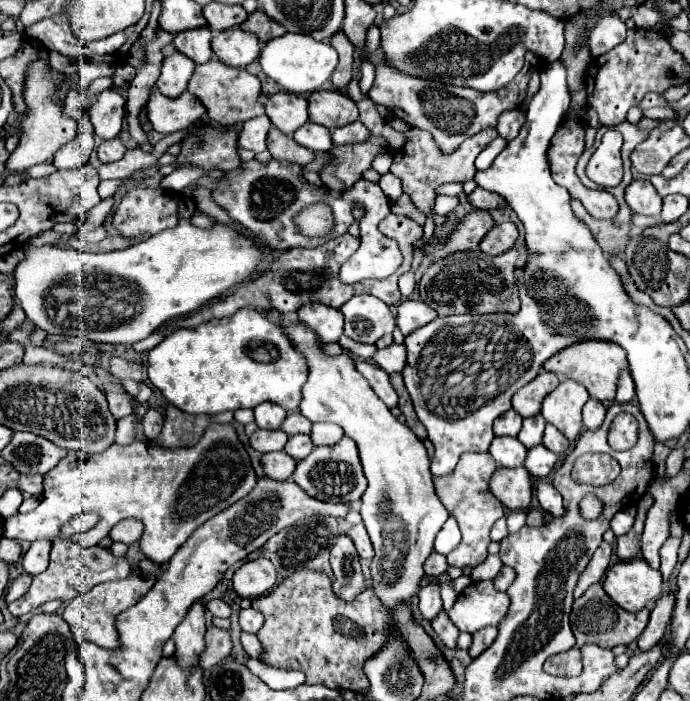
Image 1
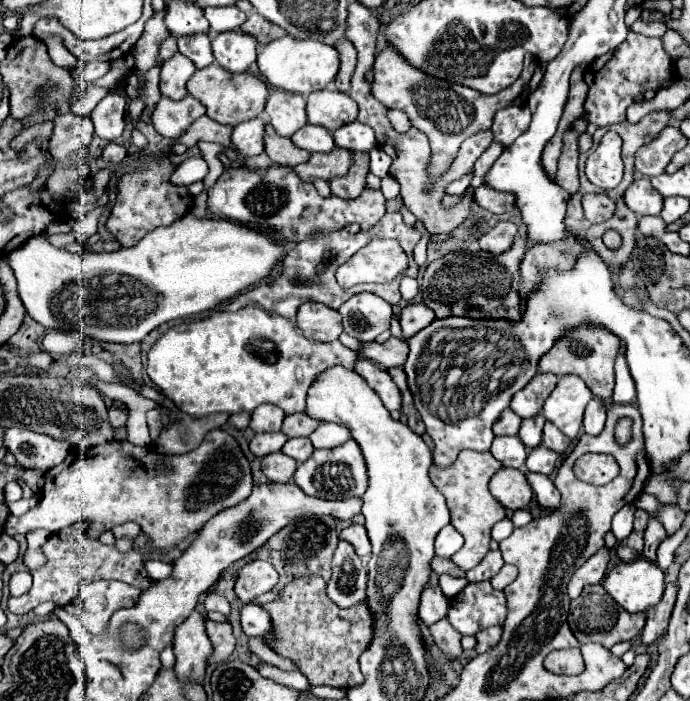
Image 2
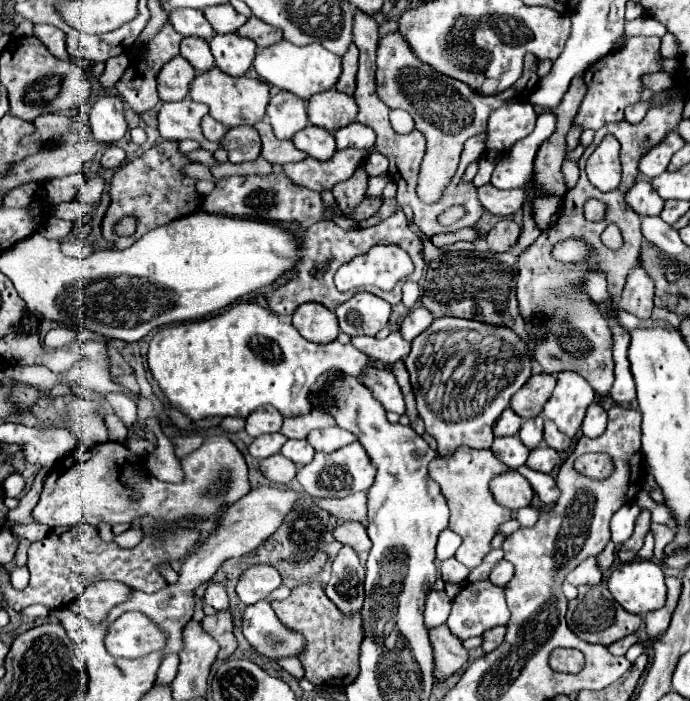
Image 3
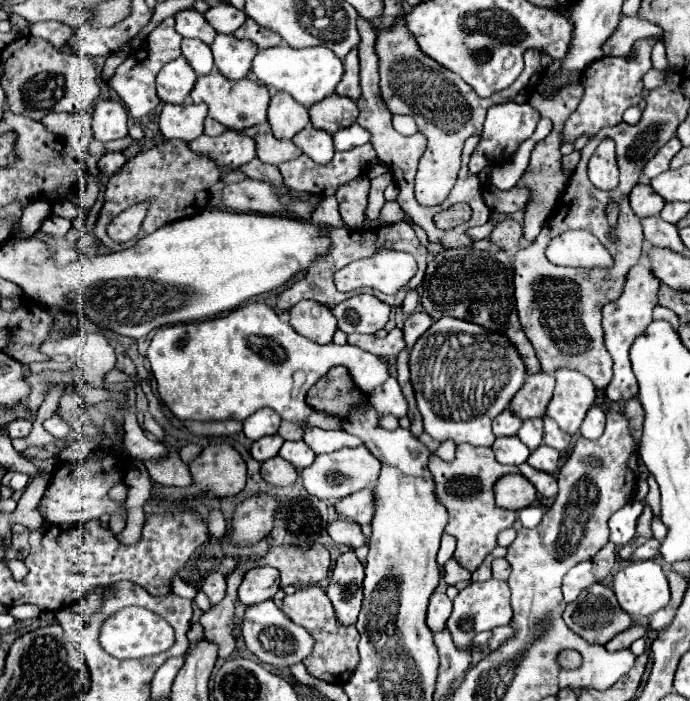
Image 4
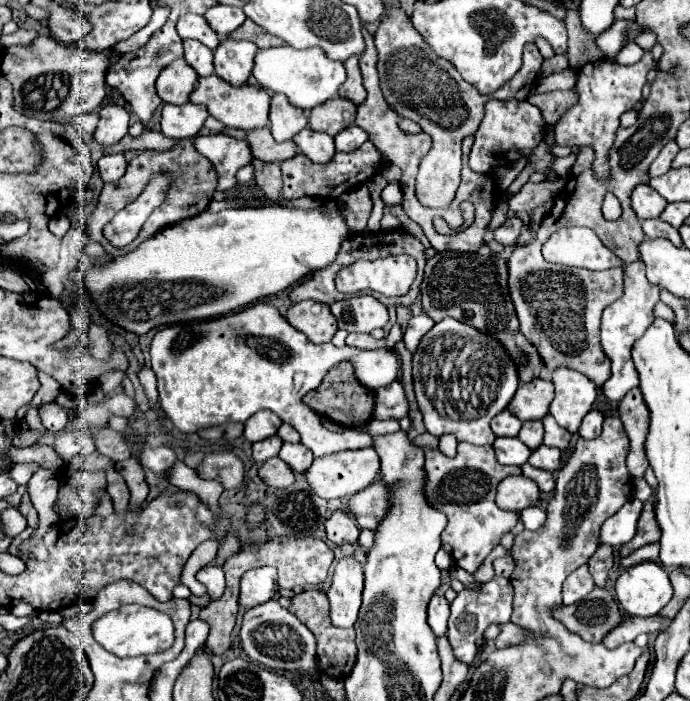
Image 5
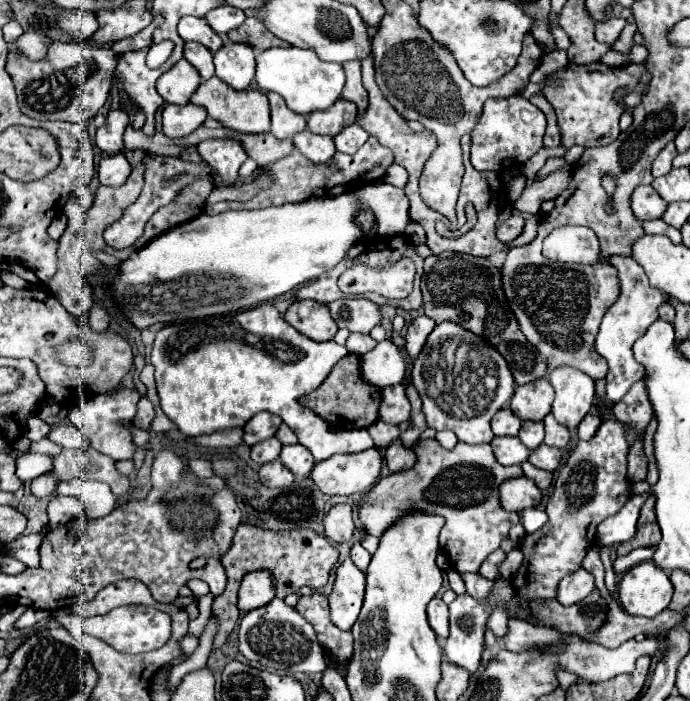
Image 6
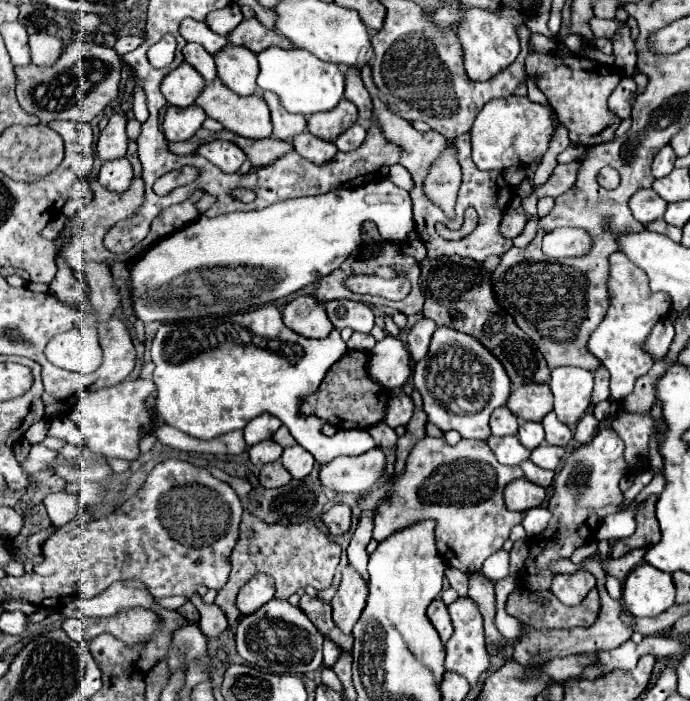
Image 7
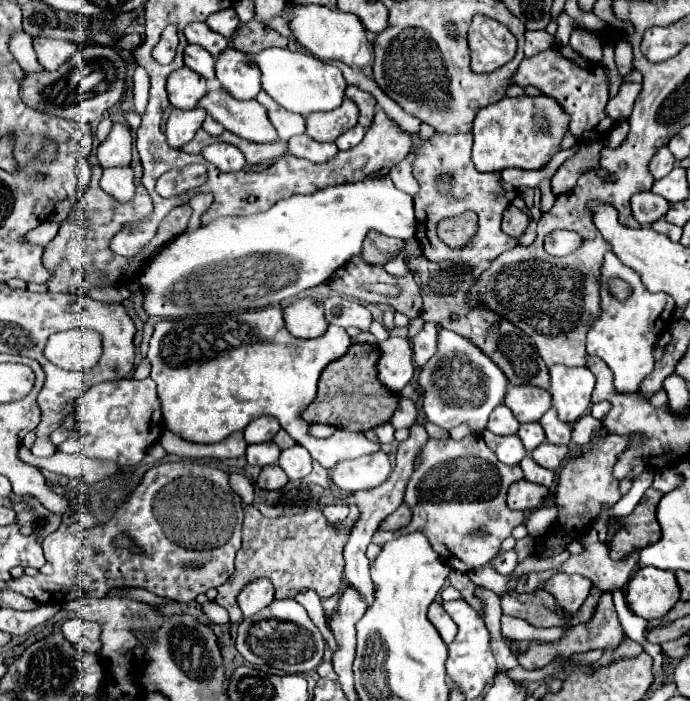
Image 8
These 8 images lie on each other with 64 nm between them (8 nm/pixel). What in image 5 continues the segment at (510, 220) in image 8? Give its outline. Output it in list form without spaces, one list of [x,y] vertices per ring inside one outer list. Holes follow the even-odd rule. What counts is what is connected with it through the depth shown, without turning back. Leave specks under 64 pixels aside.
[[[508,218],[500,228],[494,230],[494,240],[502,246],[518,246],[518,238],[524,222],[520,218]]]

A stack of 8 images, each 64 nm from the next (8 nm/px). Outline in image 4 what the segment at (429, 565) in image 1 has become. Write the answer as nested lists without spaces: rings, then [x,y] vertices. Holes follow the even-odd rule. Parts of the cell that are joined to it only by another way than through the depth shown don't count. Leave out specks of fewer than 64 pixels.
[[[450,558],[444,564],[444,582],[446,584],[458,584],[460,580],[470,580],[470,572],[464,566],[460,566],[454,558]]]

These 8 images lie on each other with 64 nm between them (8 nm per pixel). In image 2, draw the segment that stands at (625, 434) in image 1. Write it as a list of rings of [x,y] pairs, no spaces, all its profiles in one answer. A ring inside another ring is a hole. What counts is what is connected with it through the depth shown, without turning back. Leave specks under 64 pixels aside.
[[[620,418],[616,424],[616,442],[626,444],[630,440],[630,430],[632,430],[632,420],[630,418]]]

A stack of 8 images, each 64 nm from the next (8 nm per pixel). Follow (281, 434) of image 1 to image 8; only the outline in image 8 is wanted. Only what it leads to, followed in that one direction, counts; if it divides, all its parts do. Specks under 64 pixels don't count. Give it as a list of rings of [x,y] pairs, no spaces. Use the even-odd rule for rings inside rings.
[[[262,442],[262,444],[252,444],[246,450],[248,464],[252,466],[266,466],[266,464],[276,464],[280,458],[280,448],[274,442]]]

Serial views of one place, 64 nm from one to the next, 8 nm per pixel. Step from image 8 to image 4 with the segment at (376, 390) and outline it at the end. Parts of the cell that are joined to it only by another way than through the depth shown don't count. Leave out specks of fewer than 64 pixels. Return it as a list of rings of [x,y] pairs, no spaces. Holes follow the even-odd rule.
[[[330,368],[306,394],[306,402],[320,412],[344,418],[348,410],[362,402],[362,394],[356,390],[346,368]]]

